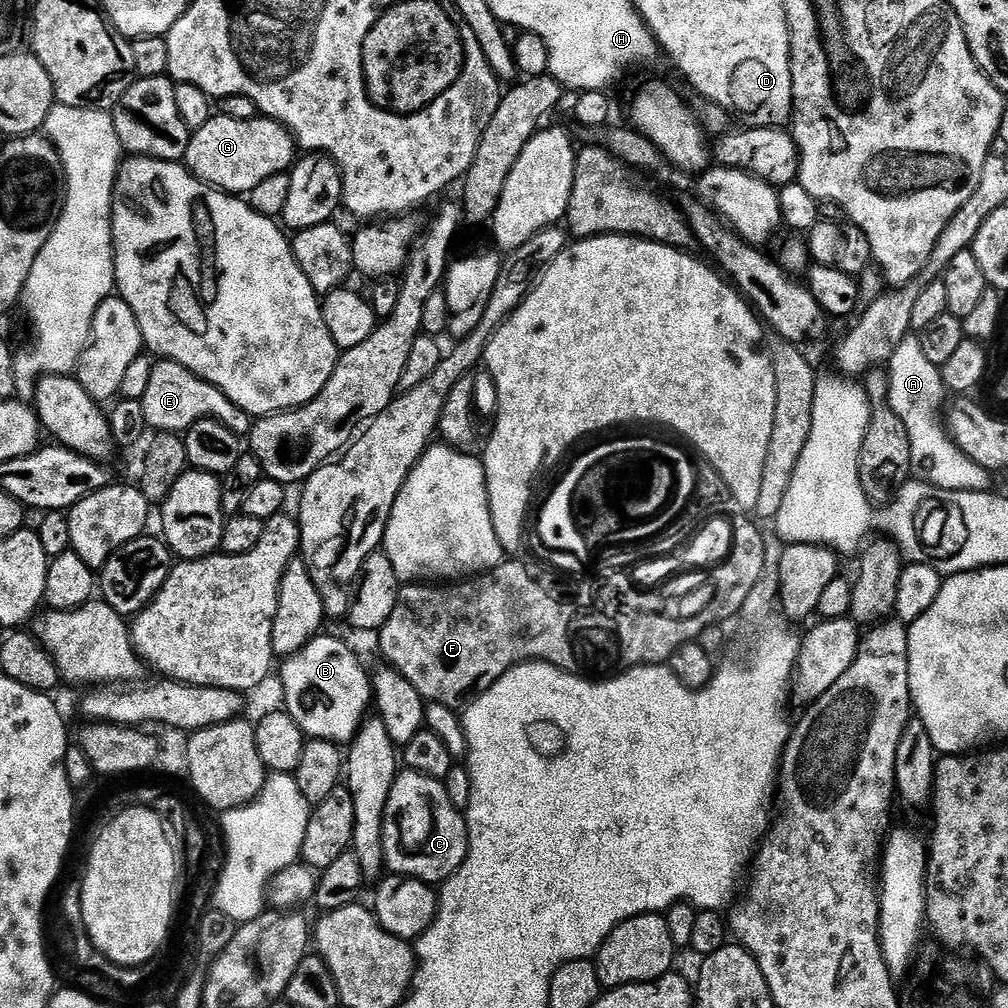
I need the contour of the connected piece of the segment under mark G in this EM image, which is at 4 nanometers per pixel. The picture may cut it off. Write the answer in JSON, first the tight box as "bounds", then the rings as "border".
{"bounds":[182,115,298,194],"border":[[[213,115],[201,128],[191,133],[182,159],[189,172],[203,184],[229,194],[249,194],[272,175],[287,173],[298,156],[292,133],[277,120],[239,120],[236,116]]]}

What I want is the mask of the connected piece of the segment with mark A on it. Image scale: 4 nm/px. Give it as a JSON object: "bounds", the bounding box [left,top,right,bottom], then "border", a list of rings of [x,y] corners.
{"bounds":[888,333,992,492],"border":[[[909,333],[899,343],[888,363],[888,404],[906,426],[911,442],[911,475],[919,482],[951,492],[987,492],[992,485],[991,471],[984,469],[965,455],[941,424],[940,401],[946,387],[941,369],[922,352],[919,335]]]}

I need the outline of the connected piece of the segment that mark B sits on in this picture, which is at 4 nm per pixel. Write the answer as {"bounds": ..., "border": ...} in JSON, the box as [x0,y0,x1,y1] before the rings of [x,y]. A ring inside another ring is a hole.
{"bounds":[280,634,373,742],"border":[[[318,634],[303,650],[283,661],[280,684],[288,695],[283,707],[304,731],[305,737],[348,742],[360,731],[360,725],[366,718],[364,696],[368,698],[373,695],[372,680],[369,673],[364,673],[359,658],[342,641],[324,635]],[[304,696],[329,696],[329,700],[324,700],[321,704],[304,704]]]}

